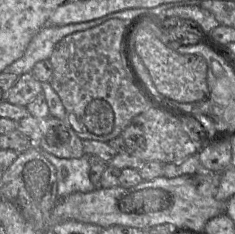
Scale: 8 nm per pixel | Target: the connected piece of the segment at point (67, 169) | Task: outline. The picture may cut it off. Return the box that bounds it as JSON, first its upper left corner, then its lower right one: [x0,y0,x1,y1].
[42,151,95,200]

